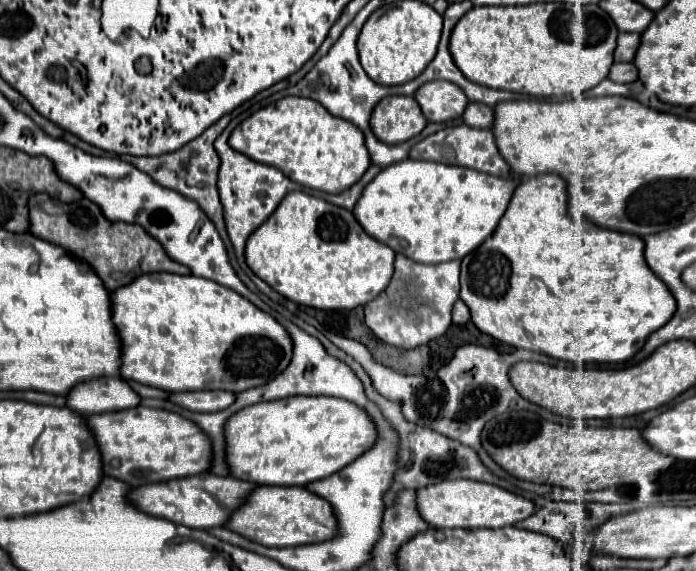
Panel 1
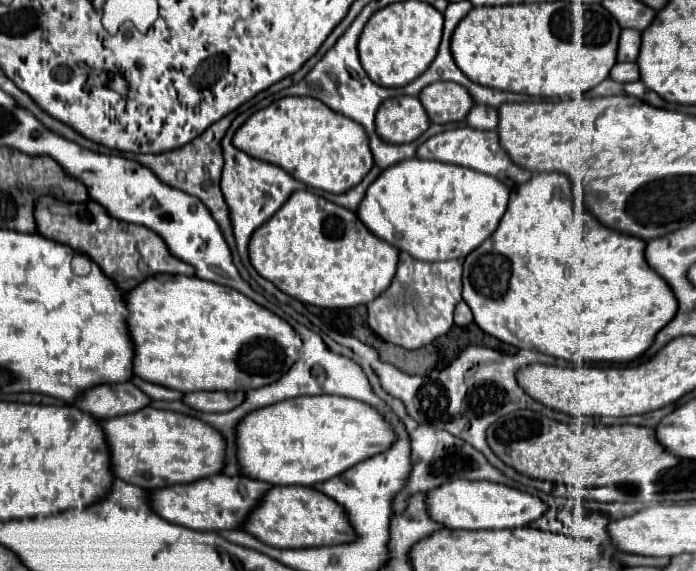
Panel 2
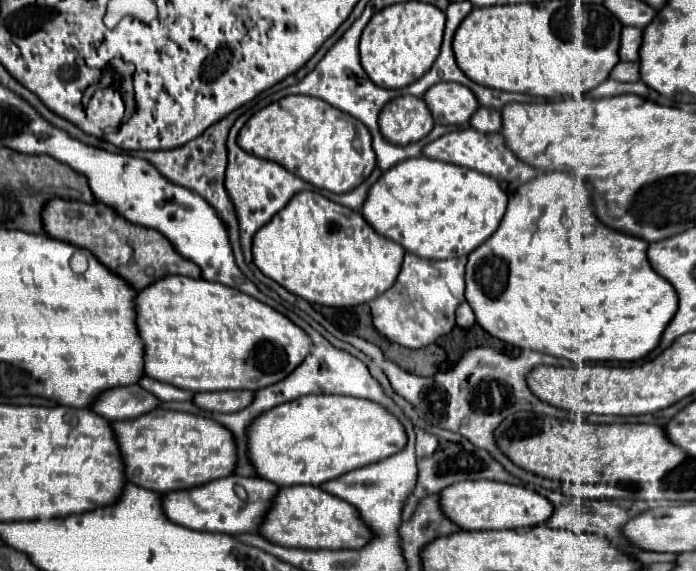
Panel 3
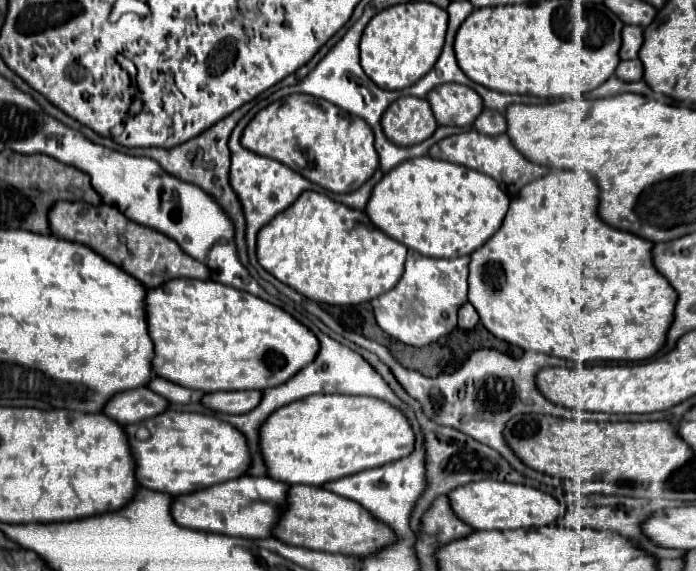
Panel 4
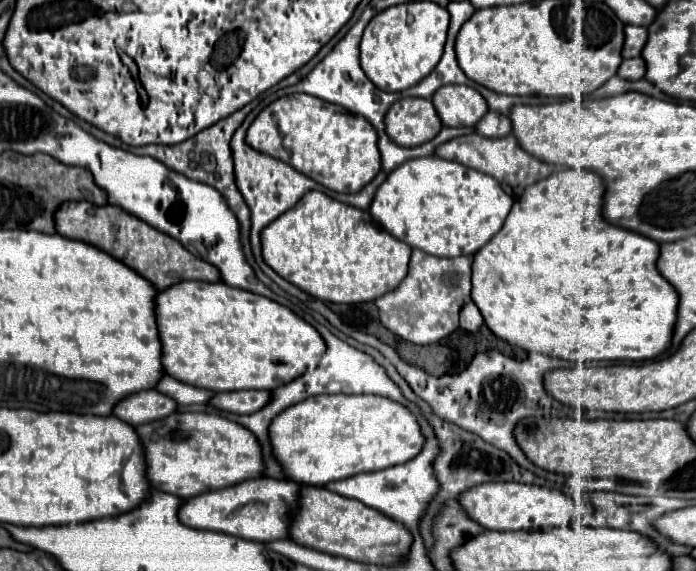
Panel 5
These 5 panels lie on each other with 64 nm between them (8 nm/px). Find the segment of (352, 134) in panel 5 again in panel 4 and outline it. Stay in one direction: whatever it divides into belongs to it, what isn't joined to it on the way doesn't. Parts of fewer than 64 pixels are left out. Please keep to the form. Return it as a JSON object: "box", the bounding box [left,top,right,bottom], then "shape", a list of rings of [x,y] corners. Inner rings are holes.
{"box":[240,94,378,194],"shape":[[[306,94],[286,96],[260,110],[244,128],[240,142],[246,150],[278,160],[306,180],[338,194],[358,190],[378,168],[370,126],[358,116]]]}

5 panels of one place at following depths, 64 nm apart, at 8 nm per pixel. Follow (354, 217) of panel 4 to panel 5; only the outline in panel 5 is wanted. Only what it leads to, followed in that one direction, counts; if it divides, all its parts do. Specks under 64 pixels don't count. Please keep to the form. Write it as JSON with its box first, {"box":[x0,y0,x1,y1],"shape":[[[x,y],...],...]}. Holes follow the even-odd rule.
{"box":[260,190,412,304],"shape":[[[318,190],[306,192],[298,200],[296,208],[290,208],[288,212],[284,212],[284,216],[278,216],[272,224],[268,224],[268,228],[264,228],[264,232],[260,234],[260,240],[262,258],[278,276],[298,286],[306,294],[334,304],[372,302],[384,292],[390,292],[392,288],[396,288],[396,284],[400,284],[400,280],[404,280],[412,252],[408,244],[396,240],[386,230],[376,228],[366,212],[346,206]]]}

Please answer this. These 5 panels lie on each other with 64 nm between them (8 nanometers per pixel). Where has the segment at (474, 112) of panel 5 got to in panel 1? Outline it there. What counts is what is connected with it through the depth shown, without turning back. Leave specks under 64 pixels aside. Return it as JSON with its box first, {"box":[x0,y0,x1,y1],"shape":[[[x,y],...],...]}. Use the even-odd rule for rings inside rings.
{"box":[414,80,468,122],"shape":[[[432,80],[428,84],[422,84],[414,92],[414,100],[418,102],[428,122],[446,122],[460,118],[468,104],[464,92],[460,92],[456,84],[446,80]]]}

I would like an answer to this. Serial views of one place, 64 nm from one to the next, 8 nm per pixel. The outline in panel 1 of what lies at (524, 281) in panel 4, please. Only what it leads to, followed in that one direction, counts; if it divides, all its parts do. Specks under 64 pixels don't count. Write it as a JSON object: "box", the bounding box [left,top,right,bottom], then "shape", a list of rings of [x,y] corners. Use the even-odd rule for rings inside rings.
{"box":[460,174,676,364],"shape":[[[538,174],[538,176],[532,176],[532,178],[524,180],[516,188],[516,192],[514,192],[514,196],[512,196],[512,200],[508,204],[508,210],[504,212],[496,232],[492,236],[488,236],[488,240],[484,240],[484,244],[480,244],[480,248],[476,248],[476,252],[470,252],[462,260],[460,298],[470,308],[472,322],[480,332],[484,332],[484,334],[488,334],[488,336],[492,336],[492,338],[496,338],[500,342],[506,342],[510,346],[542,352],[542,354],[548,354],[552,358],[566,360],[566,362],[580,362],[580,364],[584,364],[584,362],[586,364],[588,362],[622,362],[622,360],[632,358],[642,348],[646,338],[656,328],[664,326],[672,318],[672,312],[676,312],[676,302],[672,300],[672,294],[668,292],[668,286],[660,278],[656,278],[656,274],[648,268],[644,258],[645,245],[642,238],[626,234],[626,232],[600,228],[596,224],[576,226],[570,212],[568,212],[566,182],[558,174]]]}

